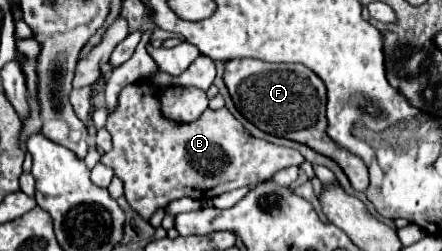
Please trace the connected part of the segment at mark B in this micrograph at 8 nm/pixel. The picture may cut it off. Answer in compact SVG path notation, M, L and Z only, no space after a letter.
M137 83L127 85L119 95L119 105L117 105L115 113L111 113L107 117L105 129L113 137L113 149L109 153L101 155L99 161L103 165L111 167L115 177L119 177L123 181L127 203L145 221L149 221L157 209L163 209L173 199L191 197L197 201L207 201L207 199L227 193L227 191L267 181L279 169L285 169L291 165L299 167L303 163L303 155L299 151L281 147L281 145L273 145L273 143L267 143L263 139L255 139L253 135L249 135L243 129L243 125L225 107L219 111L207 109L205 113L201 113L201 117L197 121L187 123L187 125L177 125L177 123L165 119L159 109L155 89L151 85L137 85Z

